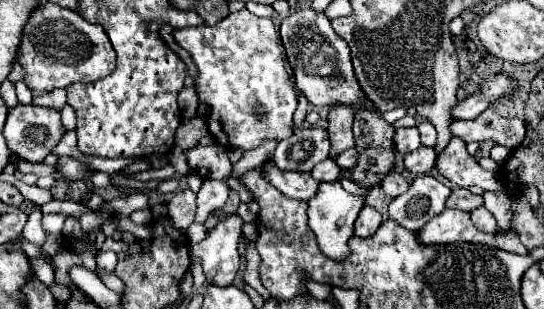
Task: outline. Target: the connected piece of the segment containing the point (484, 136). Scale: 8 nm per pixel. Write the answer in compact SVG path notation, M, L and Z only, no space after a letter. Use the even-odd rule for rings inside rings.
M485 110L485 114L479 114L473 120L455 120L449 126L451 134L457 138L463 138L469 142L483 142L483 140L495 140L497 144L513 150L517 148L525 138L525 124L519 118L501 118L493 110Z

